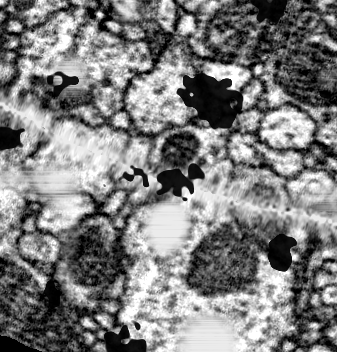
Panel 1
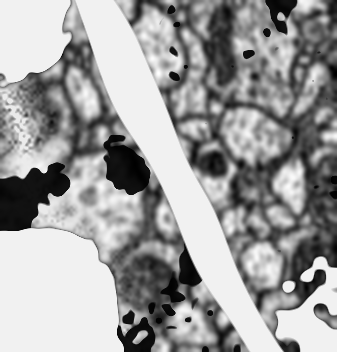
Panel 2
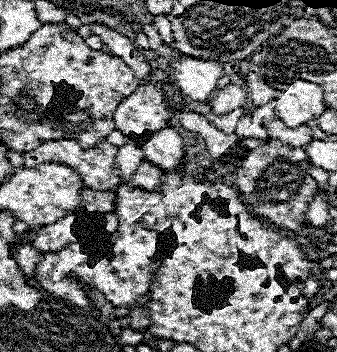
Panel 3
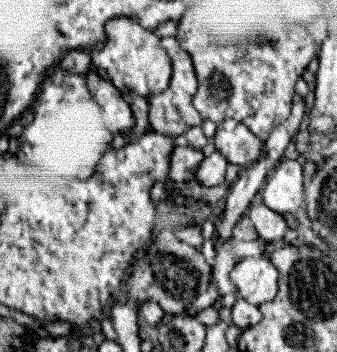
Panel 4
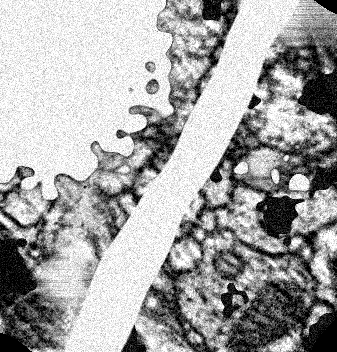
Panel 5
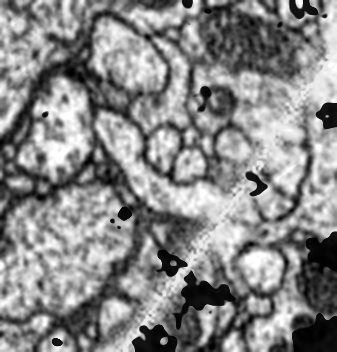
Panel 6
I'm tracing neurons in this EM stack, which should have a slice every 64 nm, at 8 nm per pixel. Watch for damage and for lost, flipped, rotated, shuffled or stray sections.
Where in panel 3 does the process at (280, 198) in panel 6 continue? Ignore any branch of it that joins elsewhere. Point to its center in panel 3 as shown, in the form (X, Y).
(230, 97)

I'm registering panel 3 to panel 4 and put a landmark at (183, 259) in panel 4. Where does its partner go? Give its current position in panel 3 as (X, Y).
(264, 168)

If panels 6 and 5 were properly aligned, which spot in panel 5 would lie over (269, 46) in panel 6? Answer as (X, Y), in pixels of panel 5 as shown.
(251, 339)

